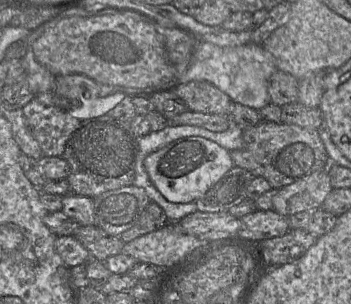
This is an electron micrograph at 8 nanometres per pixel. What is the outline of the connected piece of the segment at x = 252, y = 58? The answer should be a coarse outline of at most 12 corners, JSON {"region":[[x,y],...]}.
{"region":[[198,42],[179,82],[208,81],[233,103],[271,102],[274,57],[250,42]]}

